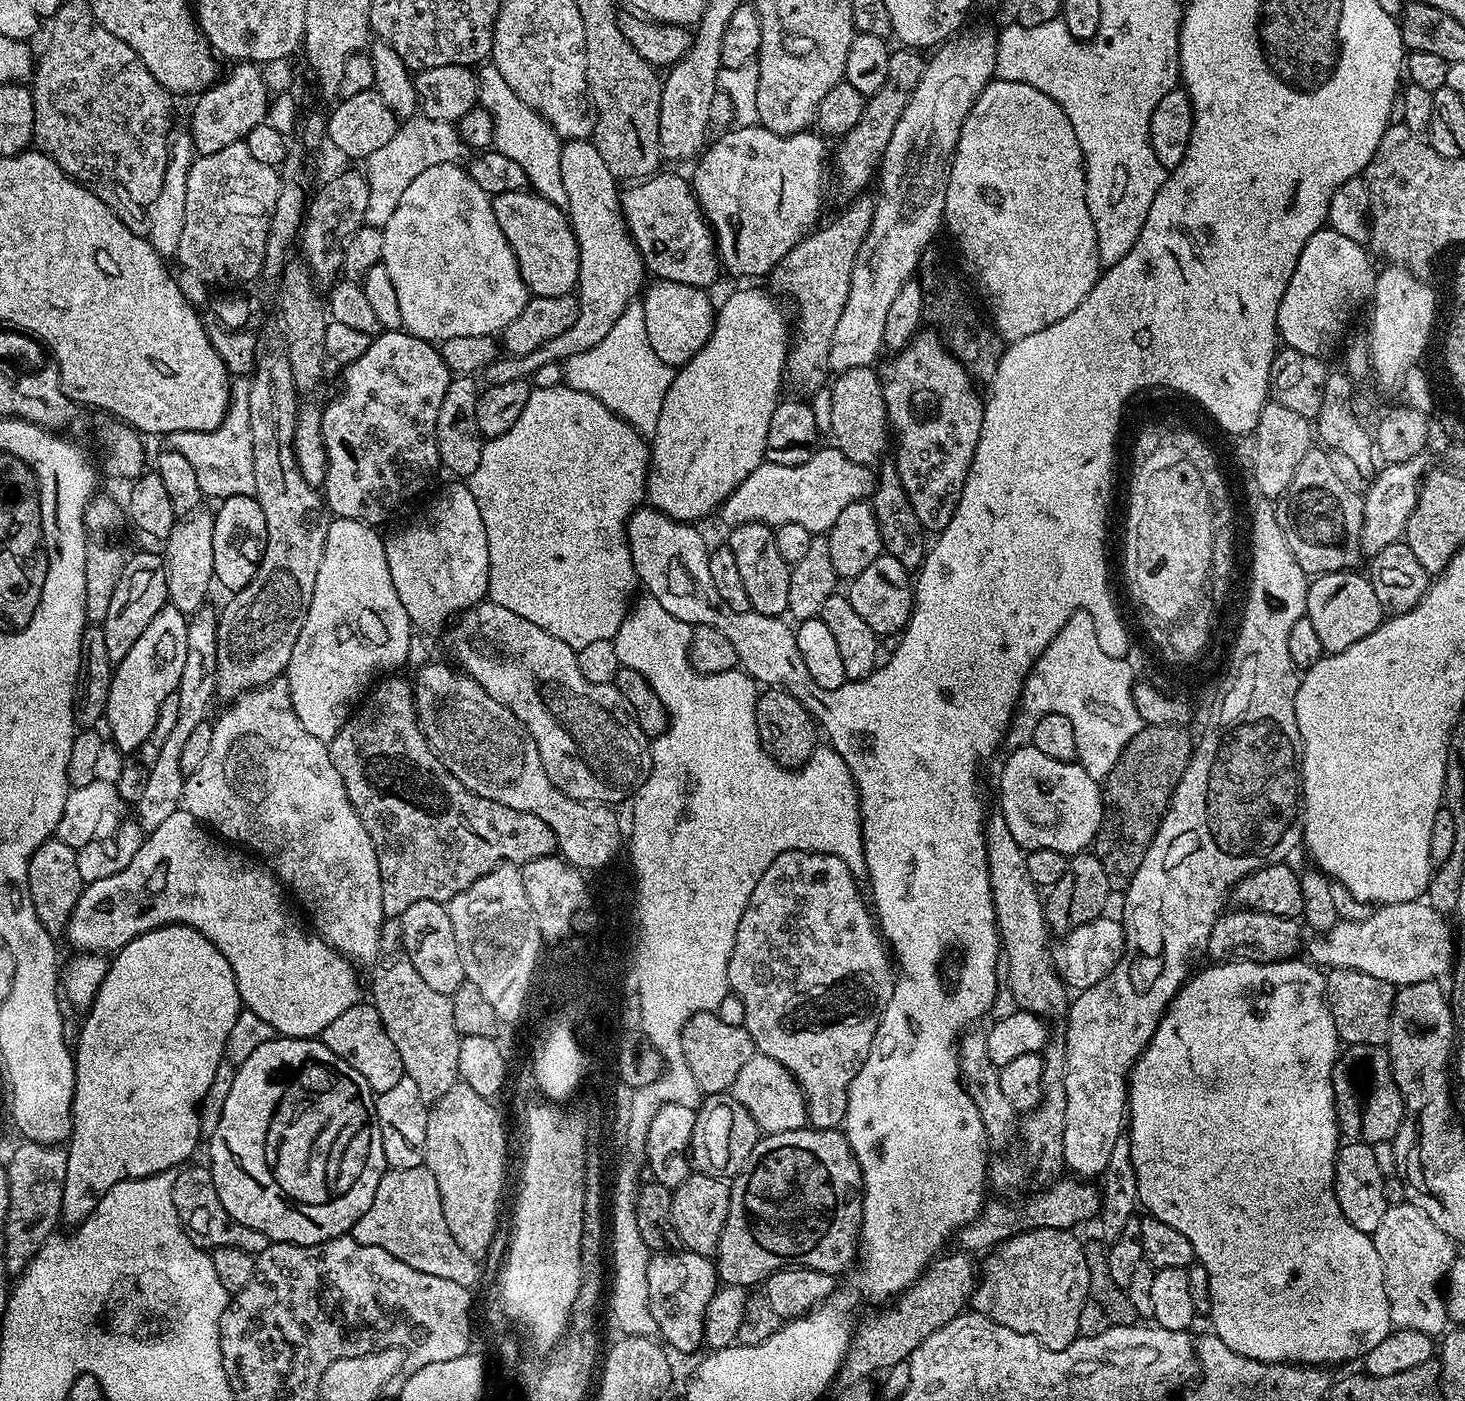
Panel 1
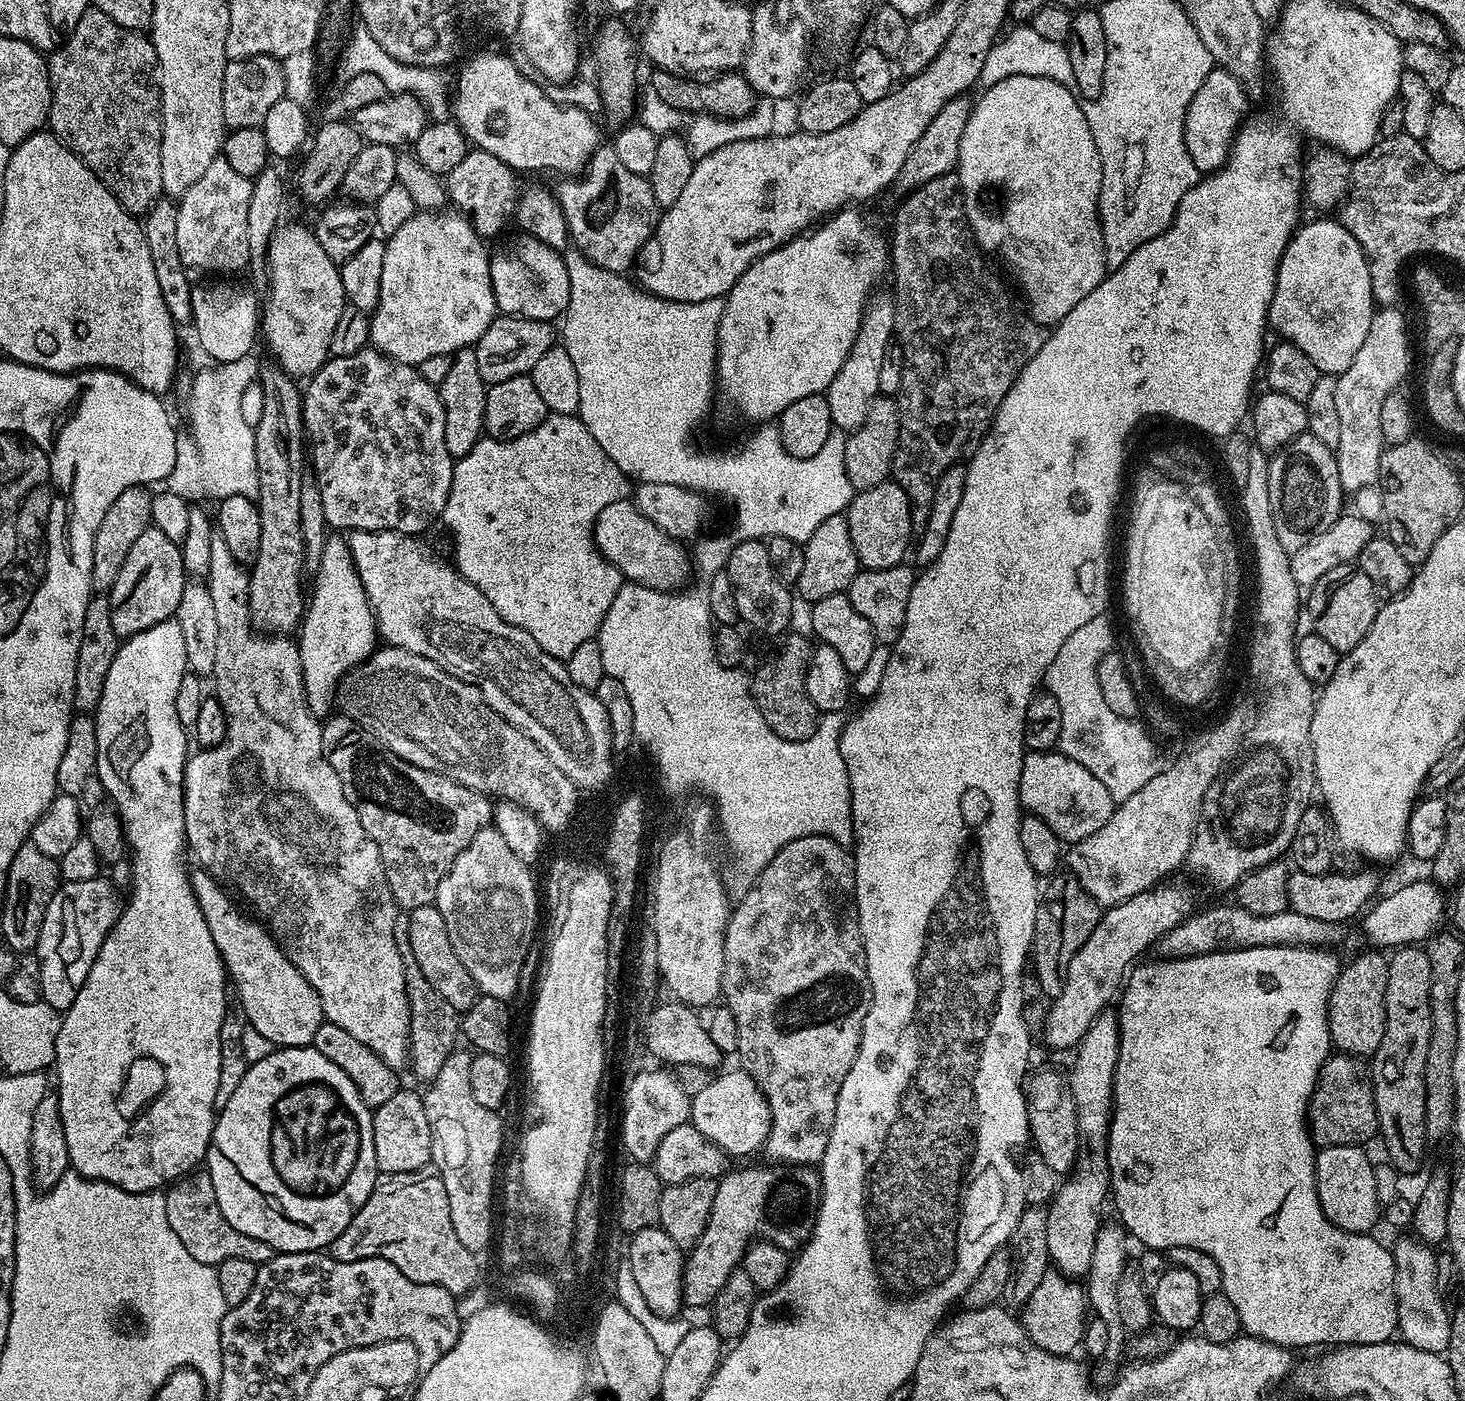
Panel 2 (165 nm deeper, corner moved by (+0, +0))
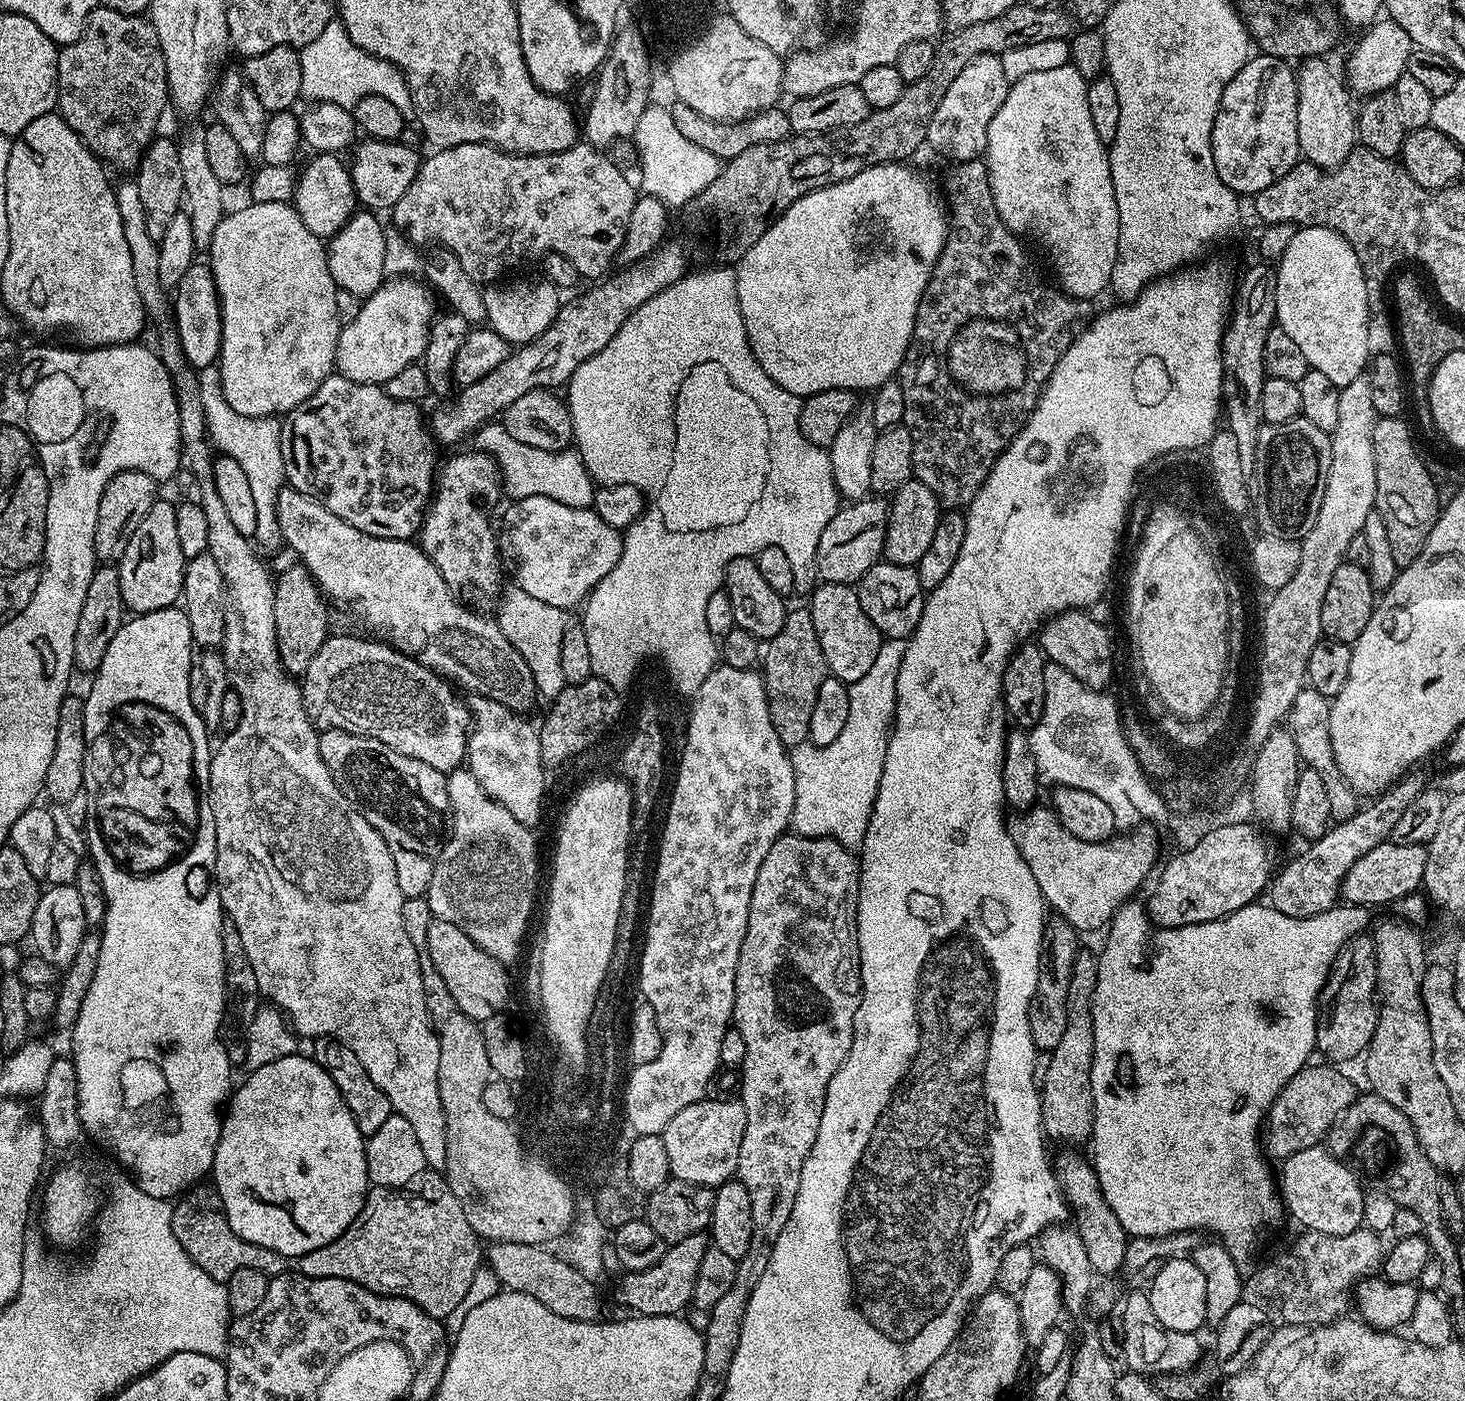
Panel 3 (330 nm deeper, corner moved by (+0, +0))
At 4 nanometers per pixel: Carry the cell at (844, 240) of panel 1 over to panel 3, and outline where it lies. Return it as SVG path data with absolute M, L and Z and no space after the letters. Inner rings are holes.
M1000 57L974 58L964 67L962 74L946 86L946 94L942 94L942 102L938 102L938 110L934 110L934 118L930 118L928 123L927 147L949 156L952 162L977 159L986 146L990 118L994 118L994 114L998 114L998 106L1006 102L1009 87Z

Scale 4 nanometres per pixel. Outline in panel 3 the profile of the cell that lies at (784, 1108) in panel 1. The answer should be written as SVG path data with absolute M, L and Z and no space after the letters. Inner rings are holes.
M703 1099L686 1106L686 1110L678 1110L662 1133L671 1175L687 1184L701 1184L711 1189L733 1179L738 1166L738 1150L742 1150L742 1134L746 1134L746 1110L739 1099Z

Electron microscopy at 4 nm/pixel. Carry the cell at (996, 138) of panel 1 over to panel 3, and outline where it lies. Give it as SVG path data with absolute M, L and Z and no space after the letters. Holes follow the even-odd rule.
M1071 62L1053 68L1039 68L1036 72L1011 81L1006 102L1002 102L1002 106L998 106L998 114L990 118L990 130L986 134L986 146L982 156L988 165L988 185L1000 221L1015 236L1028 242L1033 240L1048 255L1049 262L1056 267L1057 278L1055 279L1063 291L1070 296L1075 296L1077 300L1091 301L1092 296L1098 295L1103 288L1105 291L1112 283L1114 262L1118 258L1118 201L1114 198L1114 178L1110 174L1108 148L1105 141L1098 138L1098 133L1094 130L1094 122L1090 119L1090 101L1086 99L1088 86L1089 81Z

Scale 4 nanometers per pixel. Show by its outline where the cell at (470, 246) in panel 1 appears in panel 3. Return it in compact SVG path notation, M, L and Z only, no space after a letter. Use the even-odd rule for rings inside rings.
M388 278L374 294L361 303L358 318L343 325L338 338L335 371L350 378L356 384L378 384L384 386L390 378L401 373L406 367L417 363L423 357L428 345L428 329L437 315L437 297L427 283L416 278Z

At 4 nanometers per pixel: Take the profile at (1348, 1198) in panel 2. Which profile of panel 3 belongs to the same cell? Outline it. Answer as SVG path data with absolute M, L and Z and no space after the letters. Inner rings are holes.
M1327 1147L1298 1150L1298 1154L1290 1154L1282 1161L1281 1168L1284 1169L1278 1172L1278 1191L1284 1201L1287 1215L1293 1216L1301 1224L1301 1229L1318 1234L1350 1234L1363 1225L1365 1189L1360 1188L1361 1177L1339 1156L1333 1156Z

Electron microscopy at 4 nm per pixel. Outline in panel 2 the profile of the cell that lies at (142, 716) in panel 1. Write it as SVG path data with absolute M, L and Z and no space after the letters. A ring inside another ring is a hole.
M174 618L158 622L158 626L150 626L150 630L142 630L138 634L127 637L121 643L120 649L114 654L114 662L110 662L110 674L106 674L106 686L102 686L102 698L94 713L98 734L98 762L95 779L98 784L100 780L99 787L103 795L107 797L111 807L120 817L126 848L132 861L130 885L132 897L126 900L126 910L121 911L111 933L102 942L98 950L98 958L94 958L94 966L90 966L90 974L86 974L86 984L82 986L82 990L78 990L78 998L74 998L67 1012L63 1013L57 1038L54 1088L60 1098L62 1126L66 1130L66 1150L71 1171L77 1172L86 1180L98 1179L107 1184L118 1184L127 1192L151 1192L161 1186L171 1185L173 1181L199 1169L208 1155L210 1138L218 1115L218 1109L214 1106L214 1094L218 1094L218 1074L222 1066L220 1031L224 1011L228 1008L229 993L224 992L226 973L222 958L218 954L218 946L214 946L210 926L206 926L206 918L202 914L200 903L196 901L189 869L184 869L184 856L186 860L184 767L190 755L190 747L188 748L190 736L182 726L182 722L178 722L178 713L174 711L174 701L178 695L178 685L182 683L182 678L187 671L186 642L182 639L182 626L178 626Z

